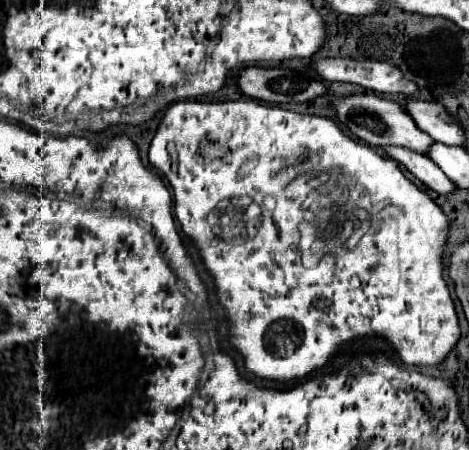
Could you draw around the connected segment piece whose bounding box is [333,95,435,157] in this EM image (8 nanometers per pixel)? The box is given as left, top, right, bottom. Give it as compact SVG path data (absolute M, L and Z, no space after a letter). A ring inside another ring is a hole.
M353 95L353 97L345 97L345 99L339 99L333 103L337 115L339 115L339 121L343 125L349 127L349 131L353 135L357 135L361 141L365 141L367 145L373 145L373 147L385 147L385 145L399 145L399 147L407 147L411 151L417 151L421 155L429 155L429 149L431 145L435 143L427 133L423 133L413 117L405 111L403 105L395 103L395 101L389 101L389 99L383 99L379 95Z

